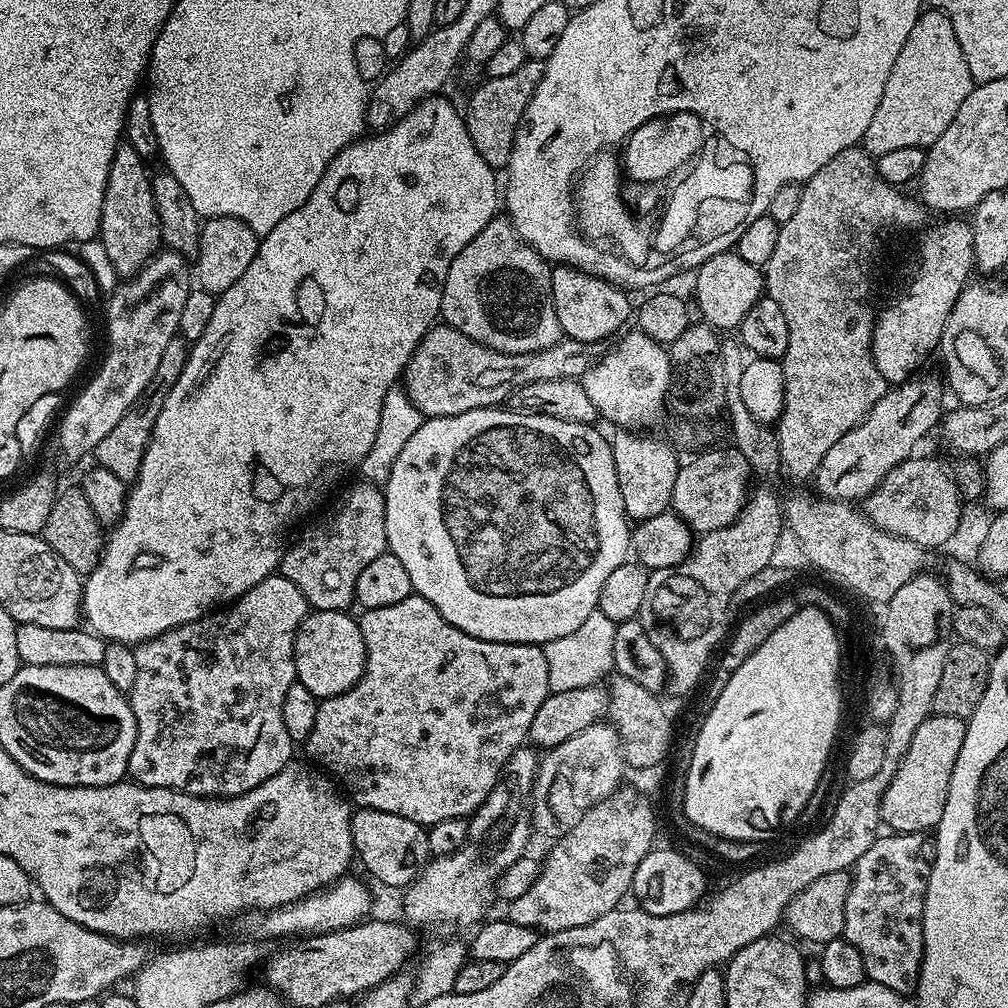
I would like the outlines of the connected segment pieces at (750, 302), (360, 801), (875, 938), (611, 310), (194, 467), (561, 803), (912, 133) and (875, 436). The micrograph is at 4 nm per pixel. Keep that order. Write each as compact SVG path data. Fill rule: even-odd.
M734 250L714 254L706 263L695 269L694 276L694 299L702 308L703 323L717 330L739 329L742 318L750 314L750 306L754 306L754 302L758 302L766 292L763 271L757 265L746 262L746 258L742 258Z
M415 594L402 598L402 602L394 602L394 606L367 609L363 615L359 617L362 642L366 642L366 666L362 678L358 678L358 682L350 690L319 701L318 718L314 718L314 730L310 730L307 740L302 744L305 752L303 755L313 765L323 769L329 777L339 781L346 792L348 787L347 795L351 803L361 808L386 810L386 814L402 814L402 818L410 818L410 822L418 822L425 826L450 818L471 816L478 810L478 806L482 806L482 802L486 802L486 794L494 790L508 759L519 748L525 747L530 722L534 722L538 706L542 706L542 702L549 694L550 678L546 675L546 654L543 647L539 644L503 644L474 638L458 630L458 626L450 626L450 622L446 622L446 618L442 618L442 614L438 614L438 610L430 606L426 598Z
M935 714L926 718L922 726L910 738L910 748L902 758L898 770L886 790L880 796L880 818L896 832L908 832L905 836L877 835L876 841L858 858L858 862L850 869L846 906L844 907L843 939L848 940L862 954L864 959L864 975L871 983L881 984L895 992L915 993L916 983L920 977L920 963L924 957L924 903L928 889L930 871L929 857L924 857L924 840L912 832L924 832L935 829L942 818L942 810L946 806L950 774L954 770L954 762L958 762L958 750L962 750L965 721L949 716Z
M557 264L552 268L554 314L558 314L560 331L569 340L600 344L612 335L615 337L625 327L623 324L627 320L629 323L634 316L634 300L632 304L628 296L631 295L625 289L608 280L591 276L580 268L572 268L568 264Z
M444 94L428 96L397 124L379 134L368 135L346 145L337 154L330 166L326 166L318 186L314 186L314 194L310 194L294 214L286 214L274 230L262 237L254 262L246 266L246 274L242 274L230 290L216 296L214 315L210 317L202 338L191 345L182 374L178 374L166 394L166 402L162 402L162 410L158 410L140 469L127 489L124 515L107 533L96 569L82 580L83 619L86 624L88 620L87 627L105 642L135 646L172 628L201 620L221 606L231 604L279 569L285 543L283 532L299 516L306 515L351 468L352 471L359 469L362 458L366 458L370 446L374 446L386 394L397 387L418 342L422 342L440 316L442 290L446 286L446 274L450 274L450 262L454 262L454 258L458 258L458 254L462 254L462 250L466 250L466 246L470 246L470 242L474 242L474 238L478 238L478 234L482 234L497 216L502 204L498 184L496 188L497 169L491 168L482 154L474 150L461 109L456 109Z
M608 722L586 726L582 734L574 734L557 748L549 748L543 753L536 769L536 780L532 783L533 829L537 833L545 832L551 838L566 835L588 808L617 791L625 776L624 753L620 751L616 729Z
M921 11L918 22L914 22L914 30L906 34L906 42L898 54L898 62L894 62L894 70L890 70L890 78L886 78L882 102L878 102L878 110L874 110L870 126L866 126L866 134L862 141L864 151L875 158L887 154L890 150L902 150L902 146L927 149L928 145L938 138L938 134L942 134L942 130L946 130L946 126L954 122L954 114L958 114L958 109L962 107L962 102L966 102L973 87L970 66L966 66L962 46L958 46L958 34L954 34L954 26L947 12Z
M924 376L921 380L916 379L909 378L902 384L889 387L886 395L866 413L864 421L855 424L850 431L842 434L842 438L838 438L838 442L834 442L834 446L830 446L830 450L826 450L826 458L822 458L822 462L816 467L814 477L817 488L815 491L823 499L835 502L863 501L864 497L870 495L883 482L886 474L890 474L890 470L894 470L894 466L909 459L917 451L916 443L931 428L933 431L939 425L942 419L942 409L945 407L945 405L943 406L945 389L942 384L942 389L940 389L939 382L932 376Z

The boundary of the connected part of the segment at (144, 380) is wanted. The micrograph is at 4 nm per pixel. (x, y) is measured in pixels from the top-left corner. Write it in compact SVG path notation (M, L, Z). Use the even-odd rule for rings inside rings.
M171 250L149 256L135 276L125 279L108 300L108 353L96 377L80 392L72 405L63 409L60 426L60 460L76 464L84 455L95 453L98 442L118 426L130 406L150 386L166 346L177 339L182 306L194 288L194 276L185 257Z

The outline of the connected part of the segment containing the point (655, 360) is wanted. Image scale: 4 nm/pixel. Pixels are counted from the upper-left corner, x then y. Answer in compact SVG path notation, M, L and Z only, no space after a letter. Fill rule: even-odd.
M639 330L631 331L632 332L625 331L623 335L619 337L619 340L621 339L620 345L618 345L617 348L609 354L609 356L608 353L601 355L600 359L597 360L595 364L593 364L589 372L585 374L584 377L582 377L582 383L584 385L584 389L586 390L586 394L589 395L590 402L594 402L597 413L599 413L603 419L605 416L605 418L608 419L610 423L617 424L615 427L620 430L628 430L633 426L640 426L636 424L648 424L651 422L651 420L658 419L659 416L663 414L664 408L666 412L666 401L668 398L668 393L672 387L672 358L669 349L665 347L665 345L654 342L654 338L646 338L646 334L642 334Z

